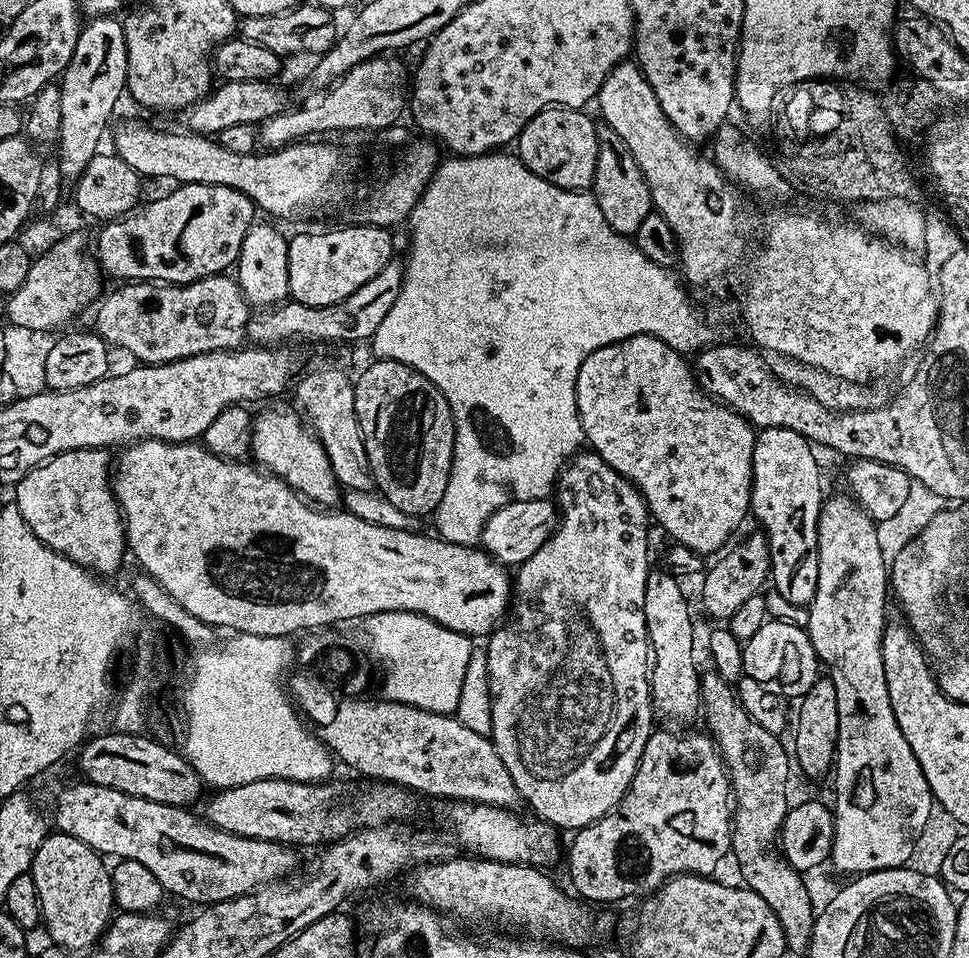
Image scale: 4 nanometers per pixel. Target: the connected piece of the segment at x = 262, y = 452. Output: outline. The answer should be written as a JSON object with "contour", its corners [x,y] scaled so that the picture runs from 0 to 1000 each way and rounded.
{"contour":[[[281,426],[263,435],[260,444],[259,479],[269,490],[294,501],[315,523],[326,528],[350,527],[347,525],[350,522],[352,525],[353,510],[347,504],[347,496],[341,486],[341,478],[336,478],[332,461],[312,437],[311,431],[298,426]]]}

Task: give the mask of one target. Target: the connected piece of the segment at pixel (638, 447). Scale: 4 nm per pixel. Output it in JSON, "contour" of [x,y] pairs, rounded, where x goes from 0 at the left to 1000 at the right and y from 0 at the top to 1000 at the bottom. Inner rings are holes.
{"contour":[[[652,351],[649,355],[641,355],[639,359],[621,361],[613,365],[613,370],[606,372],[596,386],[594,423],[603,457],[609,465],[610,471],[621,477],[631,489],[638,491],[638,495],[642,495],[664,516],[665,523],[669,525],[672,542],[676,546],[678,543],[695,559],[692,563],[697,567],[706,568],[712,574],[723,578],[739,575],[742,577],[752,567],[750,564],[759,557],[760,550],[767,545],[768,538],[773,538],[775,531],[776,479],[782,451],[762,431],[756,430],[754,426],[748,426],[742,418],[732,413],[718,397],[715,381],[711,377],[709,380],[706,376],[709,375],[703,368],[696,366],[687,357],[674,351]]]}

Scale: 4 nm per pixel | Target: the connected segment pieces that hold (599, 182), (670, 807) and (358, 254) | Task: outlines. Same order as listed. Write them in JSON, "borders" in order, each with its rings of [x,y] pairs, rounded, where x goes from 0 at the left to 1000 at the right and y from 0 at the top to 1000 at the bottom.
{"borders":[[[[620,128],[615,135],[617,140],[617,173],[615,174],[615,190],[613,204],[621,223],[625,223],[625,232],[634,241],[649,248],[655,247],[663,232],[674,221],[673,204],[669,192],[665,189],[658,169],[650,161],[646,148],[634,140],[628,129]]],[[[674,763],[665,780],[658,804],[638,841],[591,873],[594,874],[590,882],[584,885],[589,930],[600,941],[612,945],[632,944],[651,935],[668,937],[695,914],[738,911],[735,909],[746,900],[747,892],[752,892],[755,884],[755,848],[751,808],[734,768],[721,768],[718,764],[706,764],[701,768],[698,764]]],[[[374,232],[368,238],[347,238],[323,246],[301,246],[297,253],[297,304],[307,317],[341,319],[361,311],[406,270],[405,246],[399,237]]]]}

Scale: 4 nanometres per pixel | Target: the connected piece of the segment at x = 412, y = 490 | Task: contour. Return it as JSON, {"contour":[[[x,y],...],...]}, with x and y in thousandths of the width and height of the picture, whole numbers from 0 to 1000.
{"contour":[[[385,375],[385,380],[365,397],[365,428],[369,432],[369,445],[378,466],[384,500],[391,517],[422,541],[449,535],[456,516],[460,516],[460,503],[464,499],[471,446],[464,424],[458,412],[440,394],[410,376]]]}

